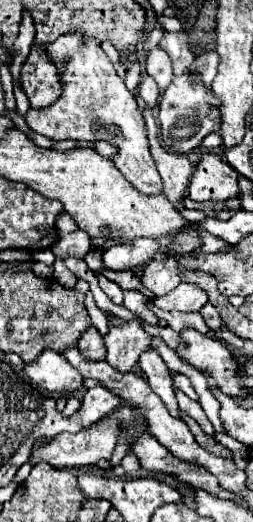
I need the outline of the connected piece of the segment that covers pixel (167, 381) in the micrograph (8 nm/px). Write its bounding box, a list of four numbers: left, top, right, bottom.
[138,348,180,416]

